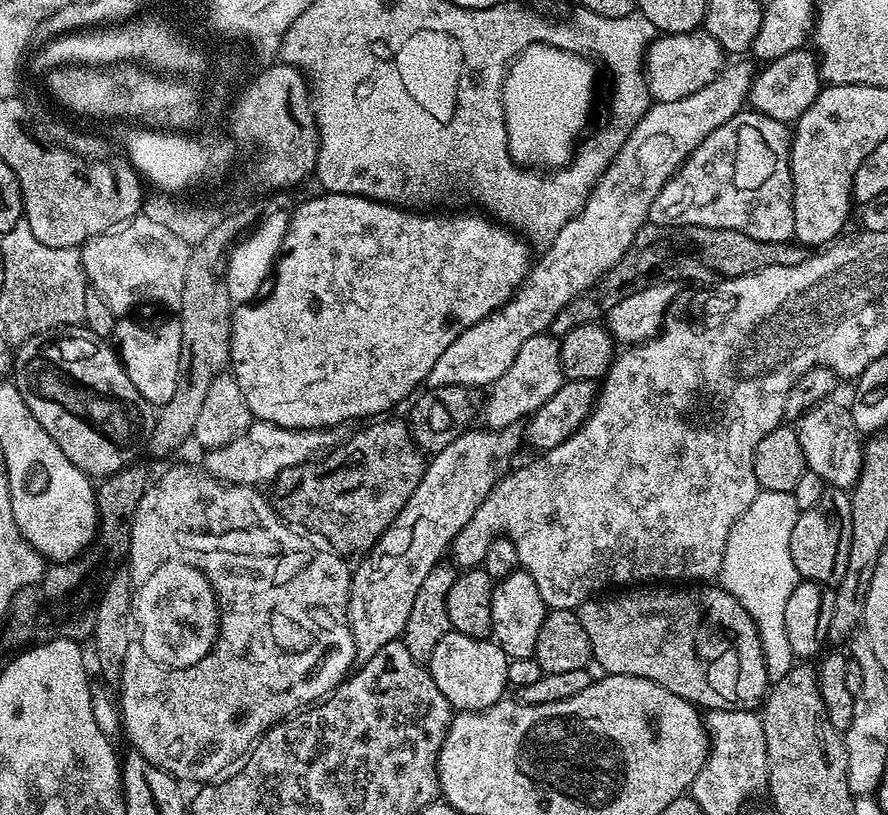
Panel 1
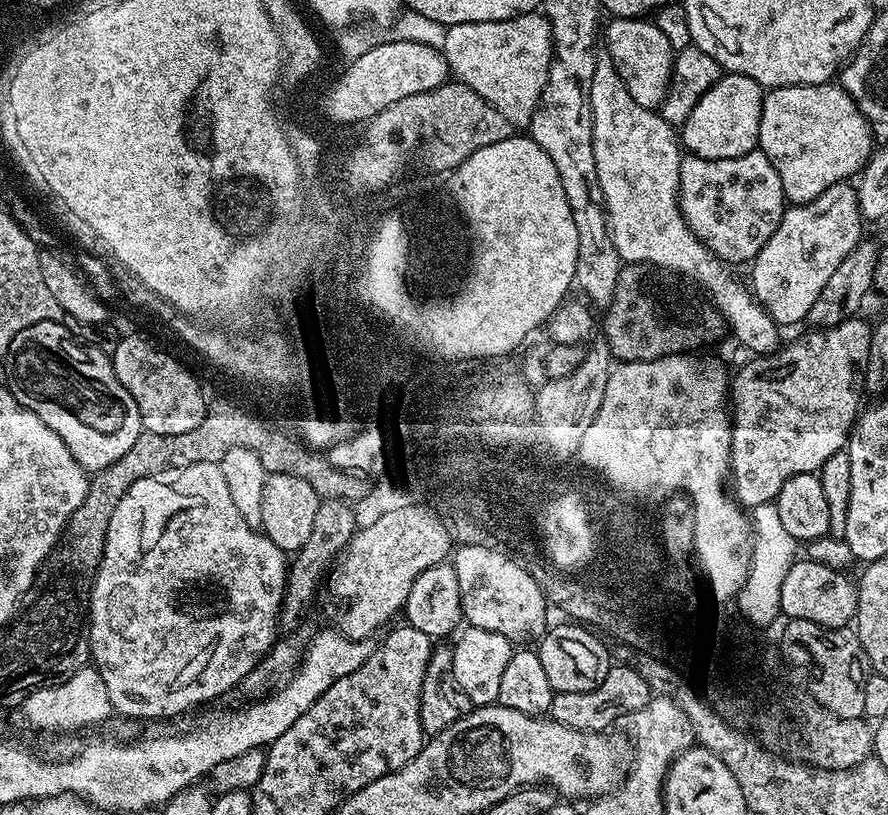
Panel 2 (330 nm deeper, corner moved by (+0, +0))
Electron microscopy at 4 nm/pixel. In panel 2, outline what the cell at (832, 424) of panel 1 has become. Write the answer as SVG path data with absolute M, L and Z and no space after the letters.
M604 50L596 57L594 82L590 82L590 110L594 130L594 166L602 207L608 217L608 232L621 261L628 266L651 266L656 270L667 270L677 277L685 276L693 280L699 291L724 315L724 323L736 335L736 340L744 348L749 348L752 356L769 356L782 347L781 325L777 324L761 308L752 295L749 285L735 276L733 269L719 256L714 255L690 230L680 209L680 162L682 144L678 132L660 117L659 111L638 106L626 90L620 70L614 66L610 54Z

